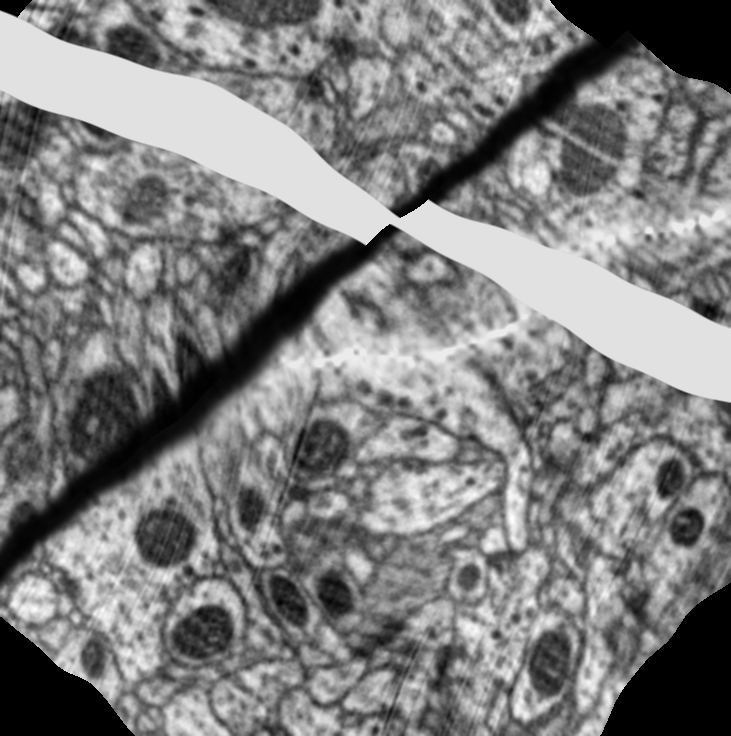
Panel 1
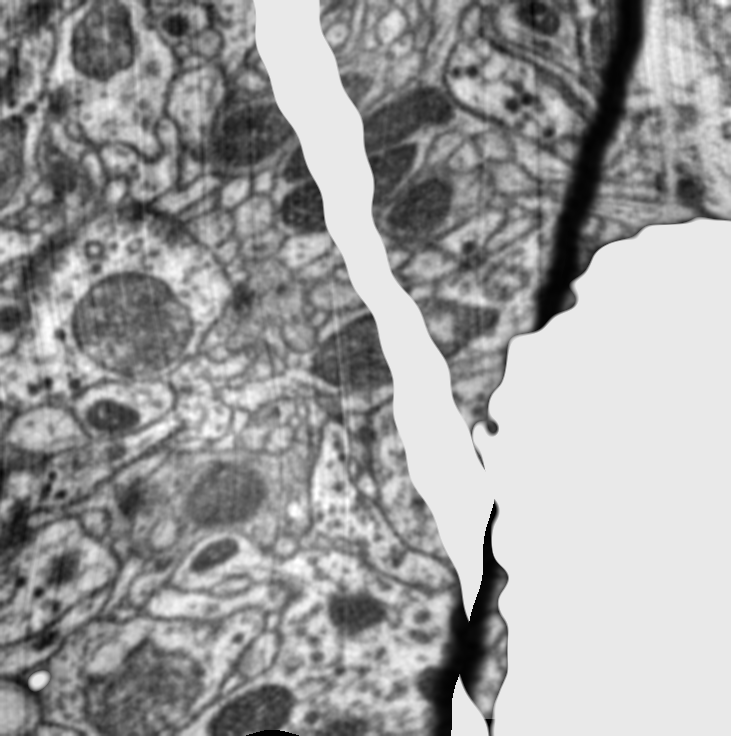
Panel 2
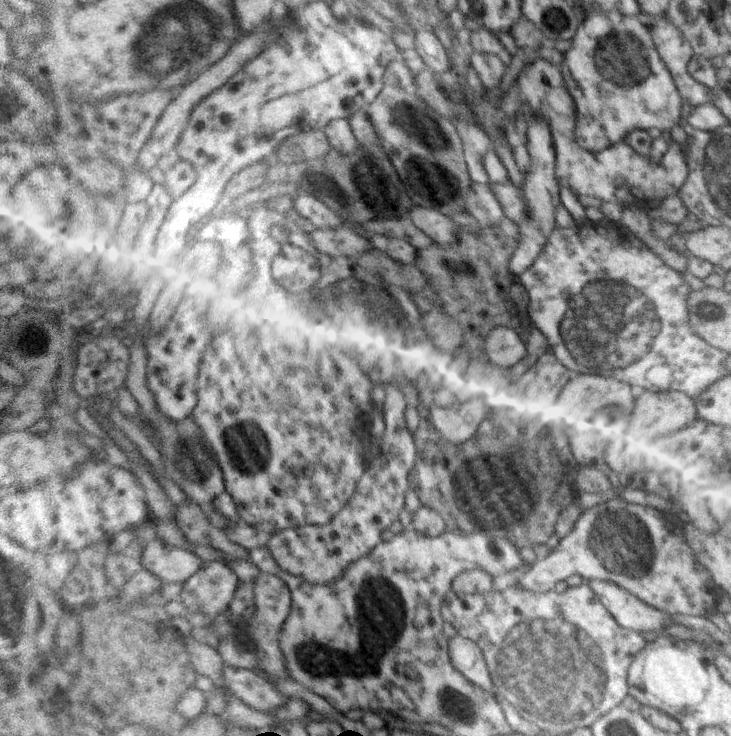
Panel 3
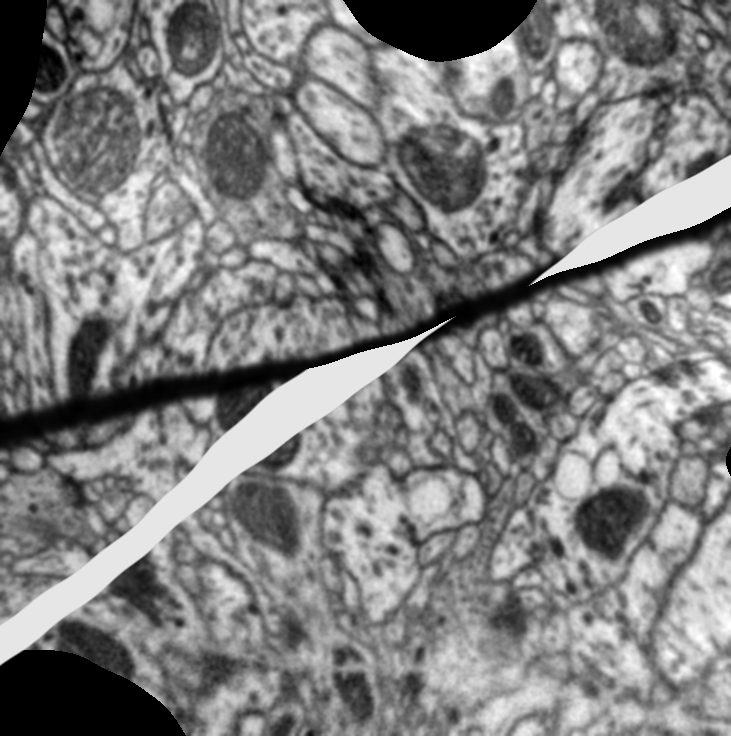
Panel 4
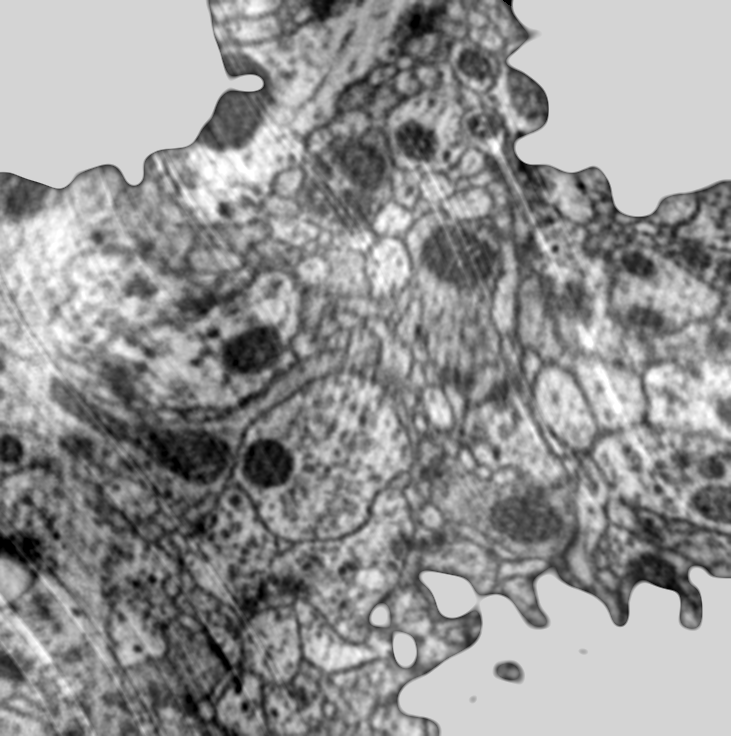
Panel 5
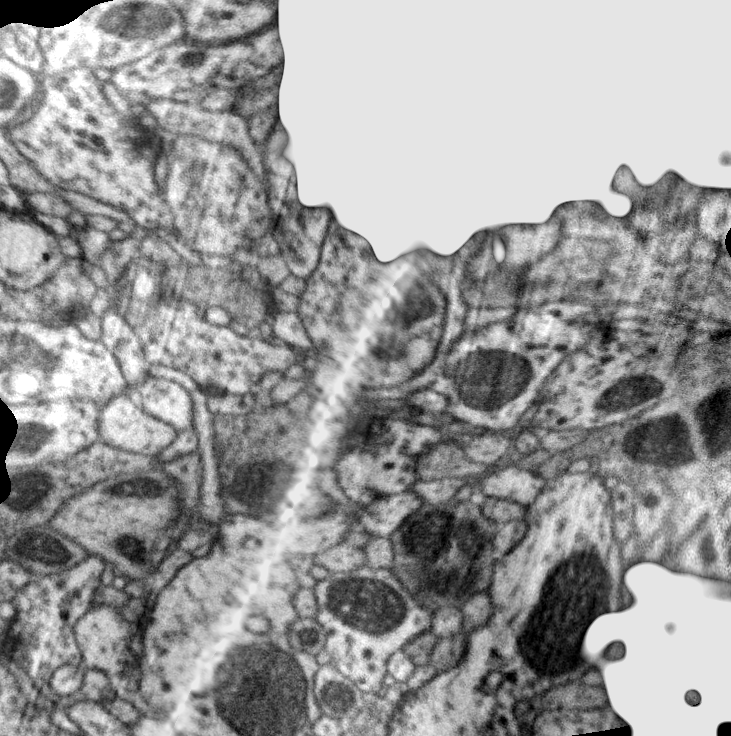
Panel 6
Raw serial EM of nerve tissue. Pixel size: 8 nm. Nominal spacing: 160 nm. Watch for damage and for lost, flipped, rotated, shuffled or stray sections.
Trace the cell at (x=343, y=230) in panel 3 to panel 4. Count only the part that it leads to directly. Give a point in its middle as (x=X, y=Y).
(x=468, y=430)

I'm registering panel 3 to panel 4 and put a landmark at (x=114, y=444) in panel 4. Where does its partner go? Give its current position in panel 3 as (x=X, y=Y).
(x=228, y=588)

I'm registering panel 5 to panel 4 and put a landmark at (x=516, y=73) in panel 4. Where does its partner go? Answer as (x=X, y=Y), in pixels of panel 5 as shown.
(x=674, y=269)

